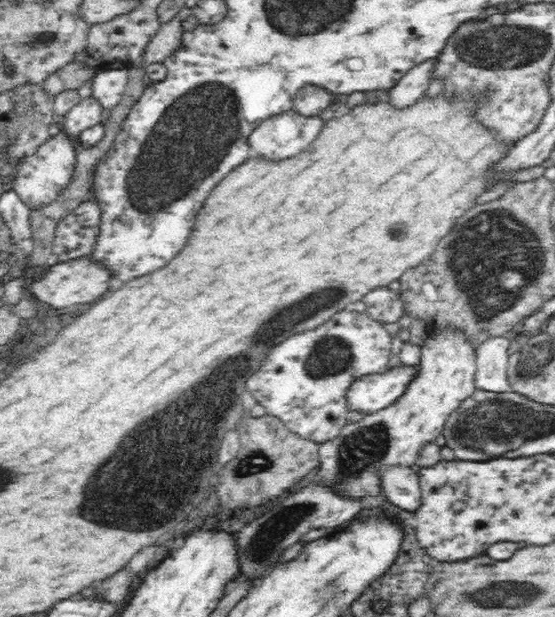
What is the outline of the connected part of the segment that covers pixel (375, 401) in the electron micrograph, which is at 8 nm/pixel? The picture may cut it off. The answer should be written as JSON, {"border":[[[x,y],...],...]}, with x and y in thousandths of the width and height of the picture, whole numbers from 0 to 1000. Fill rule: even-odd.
{"border":[[[712,588],[699,603],[650,613],[629,639],[634,665],[665,671],[715,655],[755,606],[757,592]]]}

